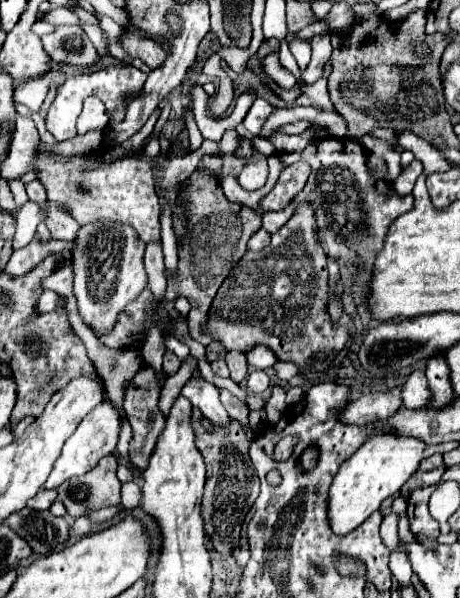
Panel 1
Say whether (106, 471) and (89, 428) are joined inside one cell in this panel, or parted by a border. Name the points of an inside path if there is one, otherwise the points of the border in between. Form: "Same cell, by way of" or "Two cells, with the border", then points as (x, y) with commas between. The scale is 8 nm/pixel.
Two cells, with the border (57, 488), (64, 481), (69, 481), (72, 477), (90, 472), (95, 466), (98, 466), (98, 463), (104, 457), (115, 454)

